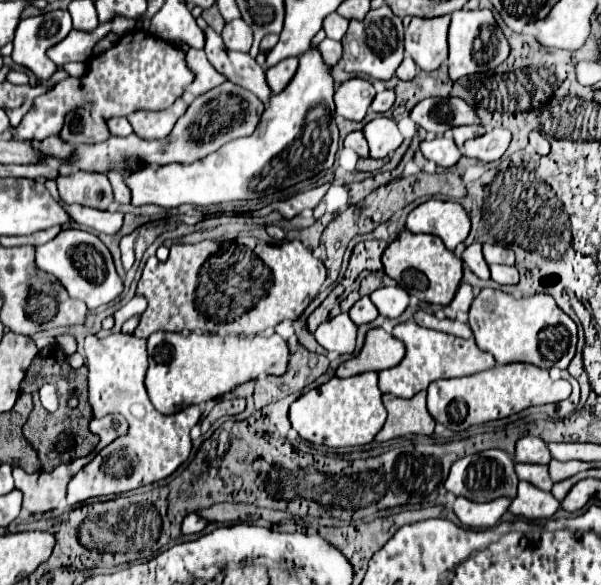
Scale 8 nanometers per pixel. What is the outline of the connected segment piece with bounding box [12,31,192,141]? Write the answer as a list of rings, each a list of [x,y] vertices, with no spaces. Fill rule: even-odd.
[[[134,31],[120,37],[120,41],[112,49],[92,57],[82,79],[70,77],[66,81],[60,81],[54,85],[52,91],[38,97],[34,101],[34,109],[24,115],[18,127],[14,127],[12,137],[24,141],[42,141],[50,135],[58,135],[64,123],[64,115],[78,105],[88,105],[94,119],[110,119],[114,115],[122,117],[138,109],[166,109],[184,95],[184,87],[190,81],[192,73],[184,63],[182,51],[170,47],[148,31]]]

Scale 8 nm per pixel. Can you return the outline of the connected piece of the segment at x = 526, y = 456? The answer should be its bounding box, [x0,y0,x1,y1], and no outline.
[516,437,550,463]

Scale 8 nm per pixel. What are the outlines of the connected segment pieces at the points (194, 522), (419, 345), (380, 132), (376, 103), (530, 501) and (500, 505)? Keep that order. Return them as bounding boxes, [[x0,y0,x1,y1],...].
[[182,513,208,535],[378,321,496,399],[362,117,404,159],[370,89,394,113],[510,481,560,519],[454,497,512,529]]

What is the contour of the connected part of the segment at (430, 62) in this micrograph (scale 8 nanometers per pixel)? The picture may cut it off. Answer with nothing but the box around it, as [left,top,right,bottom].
[406,15,450,71]

